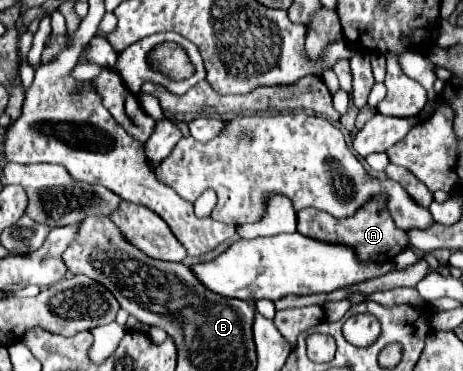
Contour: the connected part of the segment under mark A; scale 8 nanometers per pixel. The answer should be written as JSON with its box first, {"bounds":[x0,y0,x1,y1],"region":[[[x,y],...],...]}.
{"bounds":[296,198,408,262],"region":[[[378,198],[378,200],[382,200],[382,204],[372,200],[372,204],[362,206],[354,216],[342,218],[342,220],[334,218],[328,212],[322,212],[318,208],[302,208],[296,212],[298,228],[300,228],[298,232],[302,236],[308,236],[308,238],[314,238],[320,242],[328,242],[328,244],[346,244],[354,250],[354,254],[360,262],[392,260],[396,254],[400,254],[408,246],[408,240],[406,240],[404,230],[400,230],[394,224],[394,220],[390,218],[390,214],[384,206],[384,198]]]}

